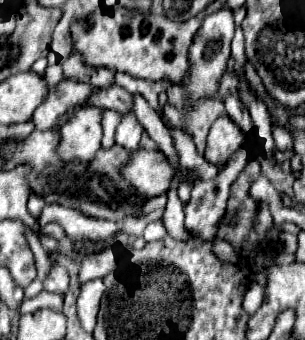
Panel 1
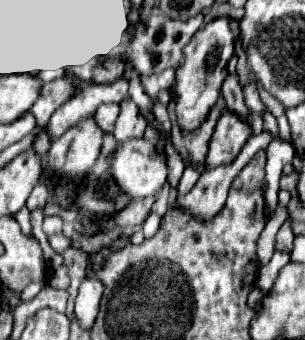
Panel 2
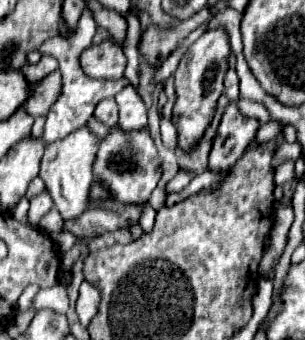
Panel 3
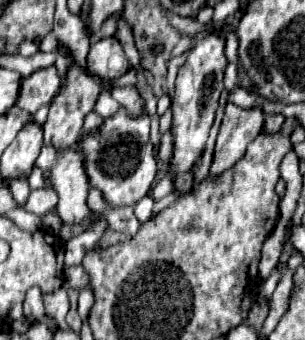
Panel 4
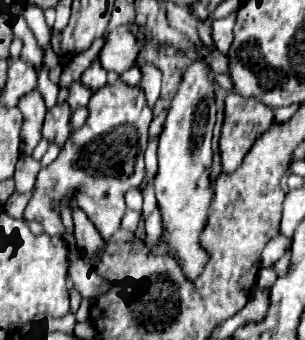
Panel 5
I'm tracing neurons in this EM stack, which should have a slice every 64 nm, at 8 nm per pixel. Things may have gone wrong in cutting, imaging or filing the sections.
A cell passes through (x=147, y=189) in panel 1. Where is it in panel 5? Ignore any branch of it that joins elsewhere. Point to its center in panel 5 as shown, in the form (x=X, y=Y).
(x=100, y=162)

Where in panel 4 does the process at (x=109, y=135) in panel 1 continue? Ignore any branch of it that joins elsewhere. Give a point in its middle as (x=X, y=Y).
(x=106, y=106)

